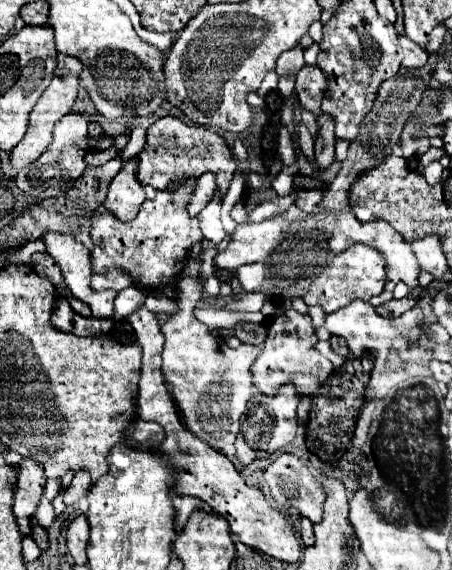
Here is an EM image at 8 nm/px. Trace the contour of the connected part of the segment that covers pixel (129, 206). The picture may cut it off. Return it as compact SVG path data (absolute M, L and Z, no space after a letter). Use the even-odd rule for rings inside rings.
M137 156L127 160L119 174L109 184L105 206L113 210L113 214L121 222L133 220L139 212L139 204L143 204L145 200L145 190L135 174L137 174Z

